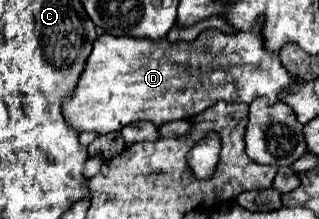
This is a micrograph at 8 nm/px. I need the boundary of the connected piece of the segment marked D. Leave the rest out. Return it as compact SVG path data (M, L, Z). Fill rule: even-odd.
M259 21L253 31L239 31L233 35L221 33L219 29L205 29L191 43L177 41L169 43L167 39L151 41L151 39L135 39L135 37L113 37L99 35L93 43L93 51L85 63L83 75L73 87L71 95L63 101L63 117L65 123L79 133L95 131L97 135L121 131L129 123L151 121L157 127L177 121L191 119L205 111L207 107L227 101L227 103L251 103L257 97L267 97L269 103L277 103L277 95L281 89L289 87L295 77L287 73L279 61L279 55L269 55L263 49L263 39L259 35Z

